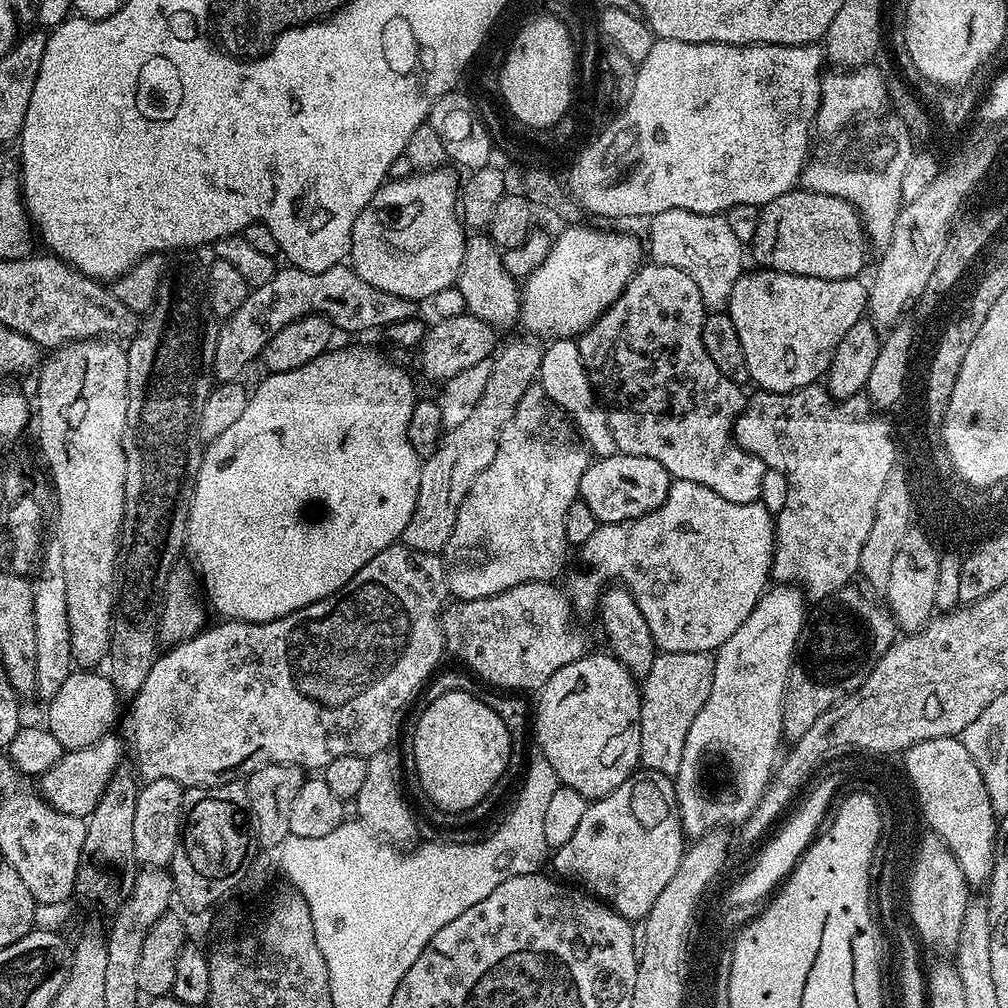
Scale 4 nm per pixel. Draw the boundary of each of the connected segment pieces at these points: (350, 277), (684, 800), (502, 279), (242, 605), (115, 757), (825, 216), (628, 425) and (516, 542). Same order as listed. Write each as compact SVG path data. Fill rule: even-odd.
M335 264L334 267L325 272L307 272L301 268L284 266L277 271L274 278L270 278L270 282L266 282L266 286L251 289L246 302L242 302L242 306L238 306L238 310L234 310L234 314L223 321L216 337L216 357L212 371L217 381L239 381L240 375L255 360L257 363L258 357L270 342L270 338L274 338L274 334L278 334L278 330L290 326L290 322L300 320L304 316L313 314L324 316L331 322L333 329L339 331L341 328L344 332L368 332L371 328L383 330L394 322L413 319L417 315L416 308L417 305L411 300L370 286L370 282L366 282L366 278L362 278L352 267L344 264Z
M793 585L769 587L754 610L750 610L750 618L746 618L746 622L742 622L742 626L738 626L738 630L726 638L722 647L716 649L714 686L710 686L710 698L706 698L706 706L698 710L698 718L694 718L686 733L686 746L682 746L682 766L678 766L674 777L676 806L680 810L680 826L684 829L685 837L707 836L710 832L727 829L727 824L739 826L748 819L754 806L758 806L781 751L784 691L788 685L792 658L800 642L800 633L806 623L804 604L804 593Z
M472 234L465 239L464 257L455 287L460 288L460 296L468 307L465 308L467 315L486 322L491 328L503 330L519 321L521 285L517 277L506 270L501 249L497 247L490 235Z
M336 346L298 370L274 372L265 377L256 389L251 389L245 412L223 434L218 434L218 438L207 441L196 471L196 481L192 483L192 500L188 503L186 552L192 555L197 568L195 571L198 576L200 571L204 579L203 595L211 607L213 604L221 612L221 617L246 622L277 620L334 594L346 586L346 582L350 582L350 578L354 578L354 574L358 574L358 570L362 570L374 554L382 554L382 550L397 543L403 537L406 522L410 522L410 514L414 514L414 506L418 502L422 463L422 458L414 454L408 441L408 427L416 409L418 393L411 378L398 365L391 364L378 349Z
M116 734L106 735L98 743L85 748L65 751L64 756L58 758L54 766L50 766L48 773L39 777L38 791L54 810L86 818L92 813L94 806L98 806L98 798L102 798L102 790L106 790L113 772L121 767L120 755L123 752L124 748Z
M795 188L761 207L750 249L757 265L769 271L848 280L855 279L864 266L868 239L859 212L848 201Z
M648 262L632 275L624 293L586 331L580 333L578 337L580 353L584 359L584 368L588 371L592 387L596 389L597 397L607 411L610 434L616 443L617 453L626 456L654 458L654 462L662 462L662 466L673 480L698 482L702 486L710 486L710 490L714 490L714 494L722 494L722 498L726 498L726 502L754 502L760 499L762 474L765 467L757 456L736 445L732 435L736 419L744 410L746 392L741 385L730 382L730 378L726 378L726 374L722 374L722 370L718 370L718 366L714 366L710 354L706 354L706 346L702 346L702 322L705 315L702 294L699 293L698 286L694 284L690 274L675 269L674 266Z
M528 388L514 410L514 418L502 430L494 462L474 478L474 486L470 486L458 510L454 534L450 534L450 542L446 542L442 553L449 593L456 600L477 600L502 594L526 582L555 581L564 551L570 548L566 538L566 509L578 499L582 474L586 474L589 463L590 453L575 424L544 395L543 388Z

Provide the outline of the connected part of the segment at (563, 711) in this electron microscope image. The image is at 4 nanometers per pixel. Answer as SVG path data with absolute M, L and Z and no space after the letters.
M603 651L580 656L574 662L562 666L539 689L540 701L534 704L534 736L539 755L554 766L557 781L570 790L578 790L591 802L606 798L622 782L632 777L633 772L641 767L640 743L642 730L640 729L640 694L641 685L637 677L628 673L628 668L620 660Z

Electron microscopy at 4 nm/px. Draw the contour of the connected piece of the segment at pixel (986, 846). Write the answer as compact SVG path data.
M955 736L930 738L930 741L930 744L920 745L909 752L908 764L912 779L916 780L916 786L919 788L917 798L924 811L925 822L950 849L954 858L958 858L958 866L962 866L962 874L968 879L969 885L987 885L992 878L992 861L996 854L998 814L992 809L992 799L986 794L982 774L974 758L970 758L970 750L966 750L964 743Z

